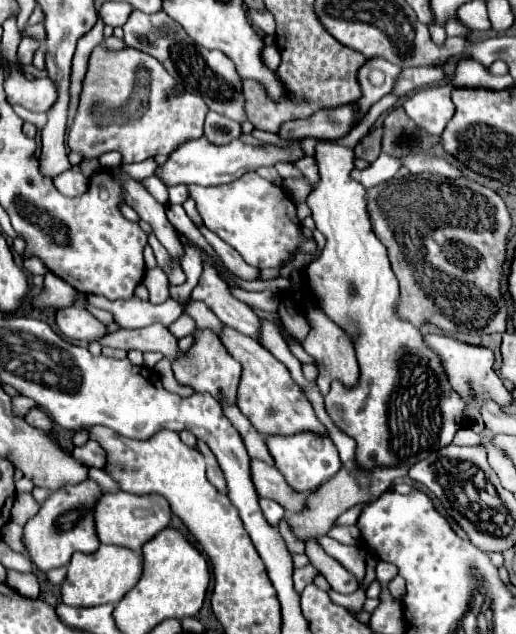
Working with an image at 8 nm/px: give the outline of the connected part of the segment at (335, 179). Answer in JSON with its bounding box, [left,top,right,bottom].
[305,143,465,471]

